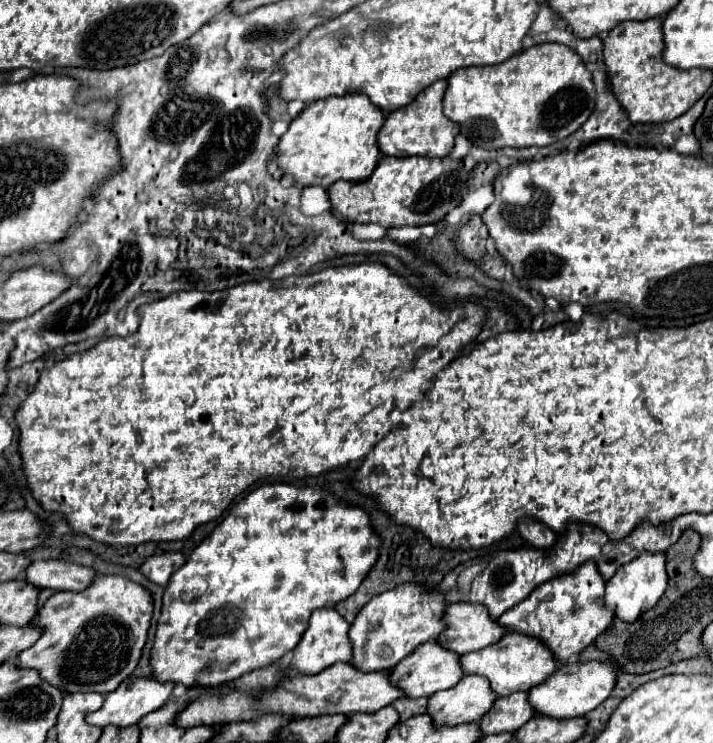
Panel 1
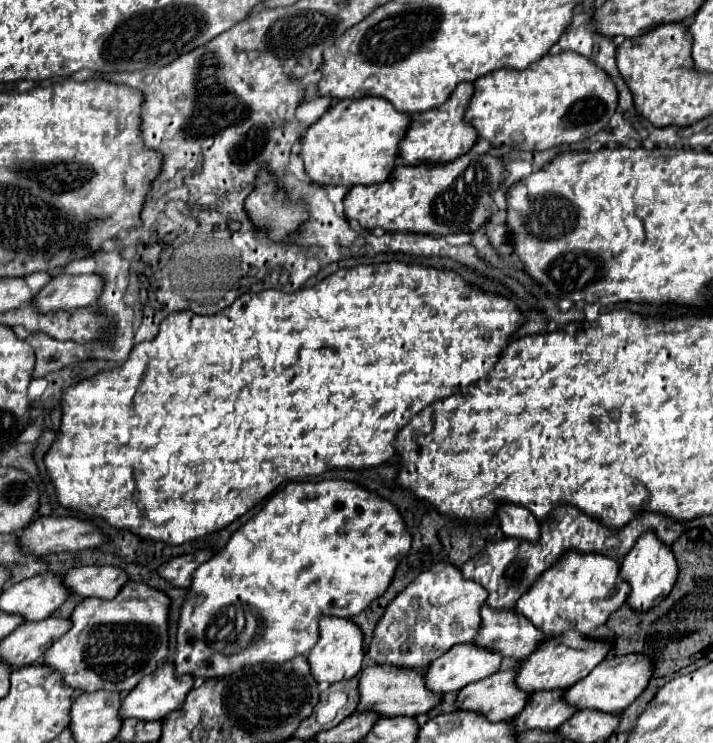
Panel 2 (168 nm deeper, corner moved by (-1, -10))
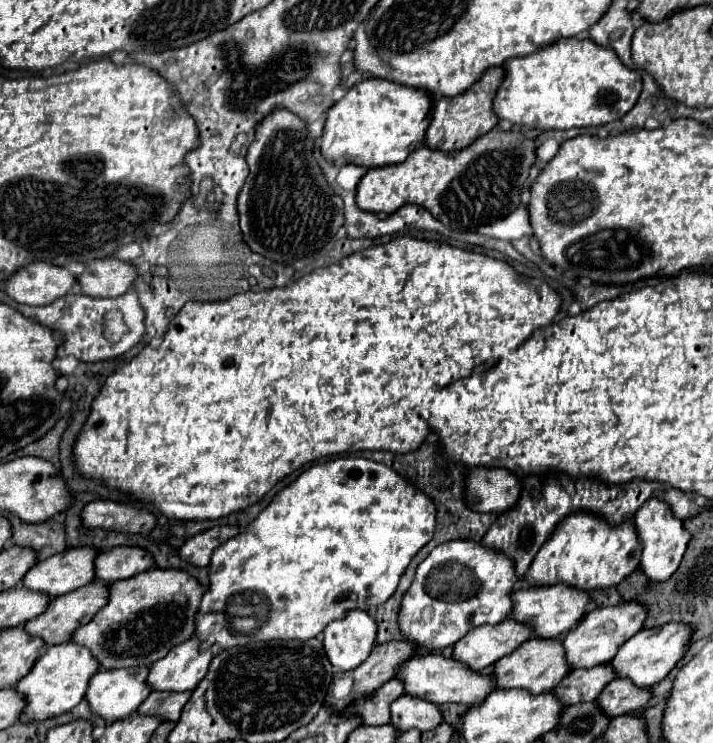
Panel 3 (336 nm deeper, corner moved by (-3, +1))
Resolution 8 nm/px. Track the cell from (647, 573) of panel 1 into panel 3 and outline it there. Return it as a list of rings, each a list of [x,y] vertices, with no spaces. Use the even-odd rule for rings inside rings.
[[[650,498],[648,502],[642,504],[640,512],[636,512],[634,516],[634,524],[636,524],[636,530],[638,530],[638,536],[640,536],[640,542],[644,544],[644,550],[642,550],[642,560],[640,560],[640,568],[644,570],[644,574],[652,580],[668,580],[682,556],[684,556],[684,550],[686,550],[686,544],[690,540],[690,534],[684,530],[682,526],[682,520],[678,520],[670,506],[664,502],[664,500],[656,500],[656,498]]]

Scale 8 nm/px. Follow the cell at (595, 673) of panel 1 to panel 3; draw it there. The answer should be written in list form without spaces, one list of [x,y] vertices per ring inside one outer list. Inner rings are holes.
[[[668,622],[658,628],[644,628],[636,636],[632,636],[616,654],[612,660],[612,666],[616,668],[618,678],[630,678],[636,686],[648,688],[664,680],[670,670],[676,668],[676,664],[686,656],[688,644],[692,640],[694,628],[684,622]]]

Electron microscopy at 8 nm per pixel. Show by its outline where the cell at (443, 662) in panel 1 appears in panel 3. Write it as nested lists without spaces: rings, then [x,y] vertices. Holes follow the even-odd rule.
[[[506,618],[500,624],[486,624],[484,628],[474,628],[454,644],[454,658],[470,664],[474,670],[484,670],[496,664],[500,658],[512,654],[522,642],[532,638],[532,628]]]

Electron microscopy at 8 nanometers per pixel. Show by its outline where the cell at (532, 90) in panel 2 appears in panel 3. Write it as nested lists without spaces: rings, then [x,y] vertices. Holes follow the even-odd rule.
[[[582,36],[562,38],[534,54],[512,58],[504,64],[504,70],[506,70],[506,78],[494,100],[496,114],[504,120],[510,120],[514,126],[532,126],[538,130],[588,128],[588,126],[602,126],[620,120],[628,110],[634,108],[642,92],[640,74],[626,68],[612,48],[598,46],[596,42]]]

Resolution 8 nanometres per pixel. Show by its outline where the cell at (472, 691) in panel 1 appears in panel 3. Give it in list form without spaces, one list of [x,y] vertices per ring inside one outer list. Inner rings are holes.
[[[532,638],[524,642],[516,652],[502,658],[494,666],[494,676],[498,688],[524,688],[524,690],[532,690],[532,694],[542,694],[556,688],[556,684],[560,684],[560,680],[568,676],[572,670],[574,668],[566,660],[560,638],[548,638],[548,640]]]

